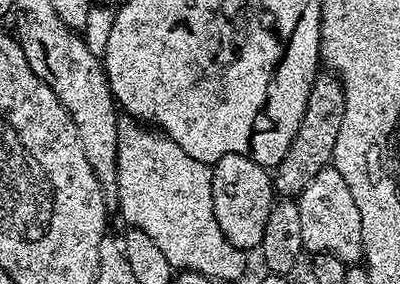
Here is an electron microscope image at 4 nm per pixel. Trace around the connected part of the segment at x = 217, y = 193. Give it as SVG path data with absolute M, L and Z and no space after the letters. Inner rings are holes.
M238 153L223 155L213 166L213 182L211 183L211 195L215 203L215 219L219 219L219 227L223 235L235 248L246 251L260 246L269 213L275 206L274 178L270 170L264 165L255 163L249 157L244 157Z

